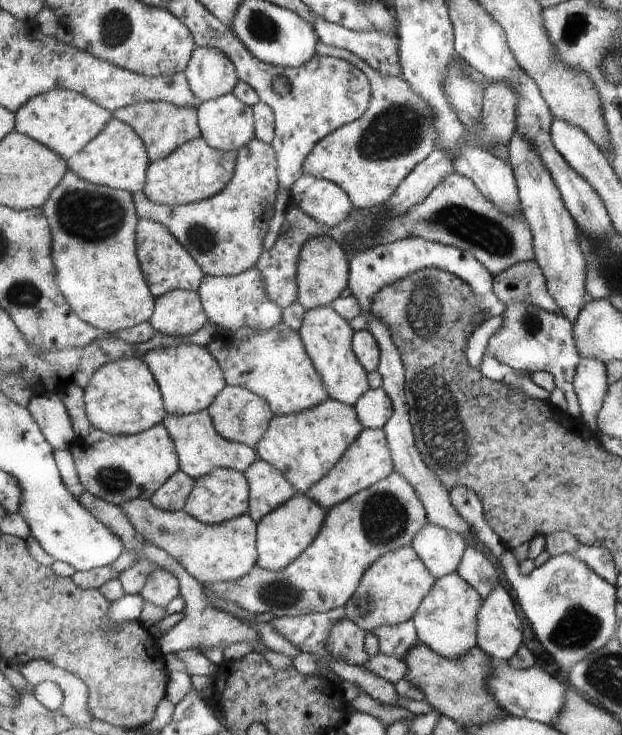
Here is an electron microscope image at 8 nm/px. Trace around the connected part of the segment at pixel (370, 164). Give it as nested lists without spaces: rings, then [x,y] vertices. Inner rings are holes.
[[[317,44],[317,55],[351,62],[373,82],[373,102],[356,122],[323,138],[305,160],[304,174],[341,186],[356,208],[388,205],[389,200],[416,169],[437,149],[437,126],[433,106],[413,90],[404,76],[385,76],[346,49]]]

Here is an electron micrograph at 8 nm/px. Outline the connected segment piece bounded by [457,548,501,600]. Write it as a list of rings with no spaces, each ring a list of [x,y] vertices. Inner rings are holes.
[[[468,548],[457,573],[487,600],[499,584],[499,572],[495,564],[479,550]]]

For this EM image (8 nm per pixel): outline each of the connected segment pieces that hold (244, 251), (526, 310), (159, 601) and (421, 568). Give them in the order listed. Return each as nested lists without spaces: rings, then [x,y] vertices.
[[[253,138],[248,146],[238,151],[235,176],[227,188],[212,198],[185,205],[161,205],[152,202],[143,191],[134,195],[136,210],[140,219],[152,219],[168,228],[175,239],[196,259],[205,275],[234,276],[252,270],[264,254],[265,236],[275,216],[275,200],[280,190],[280,176],[277,174],[276,151],[271,144]]]
[[[515,298],[505,304],[503,326],[489,338],[484,356],[495,356],[499,362],[507,364],[513,370],[533,372],[551,372],[555,378],[557,389],[561,390],[568,399],[568,414],[580,419],[580,410],[577,404],[575,379],[577,364],[581,354],[577,351],[574,324],[561,314],[545,310],[537,304],[523,302]]]
[[[163,568],[153,570],[148,582],[145,582],[145,589],[141,590],[141,596],[144,600],[156,606],[165,607],[179,594],[181,594],[179,580]]]
[[[412,546],[403,550],[393,550],[379,558],[369,568],[358,587],[352,601],[346,605],[347,617],[366,632],[374,632],[387,626],[397,626],[416,617],[421,602],[432,593],[436,579],[421,561]]]

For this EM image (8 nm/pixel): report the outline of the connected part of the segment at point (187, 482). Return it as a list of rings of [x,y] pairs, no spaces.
[[[184,471],[177,472],[157,493],[151,498],[151,503],[165,511],[184,511],[191,496],[196,480],[190,478]]]

